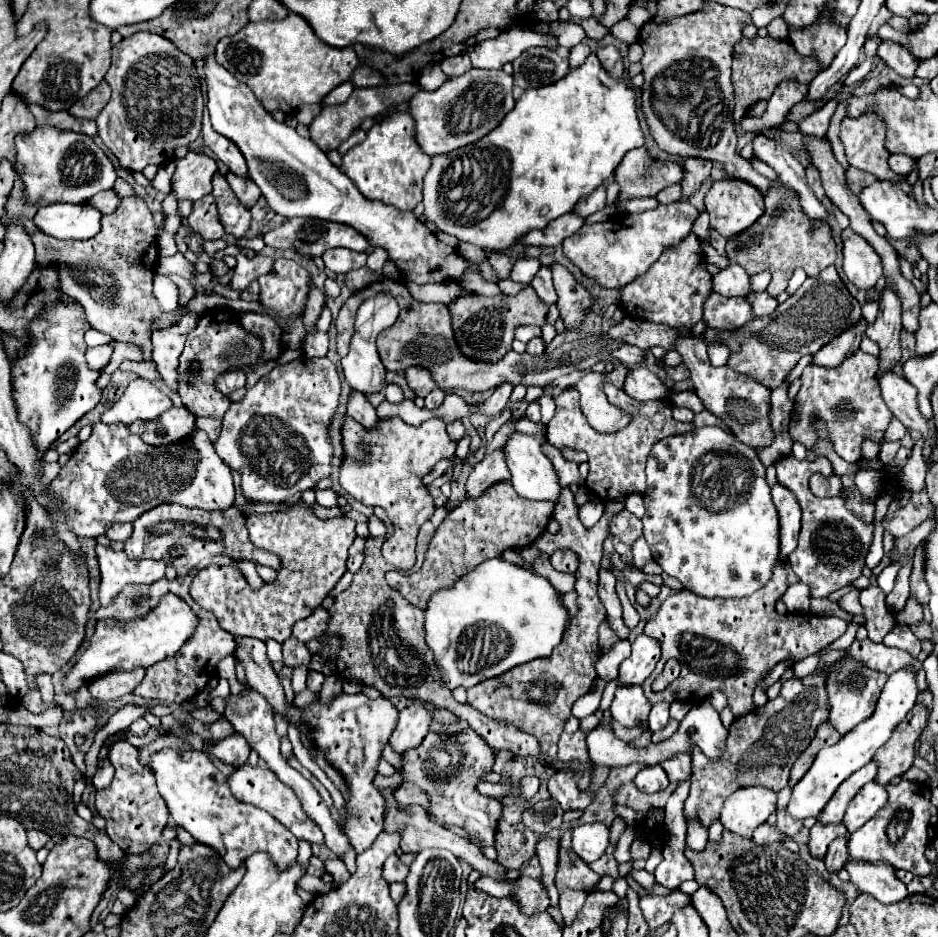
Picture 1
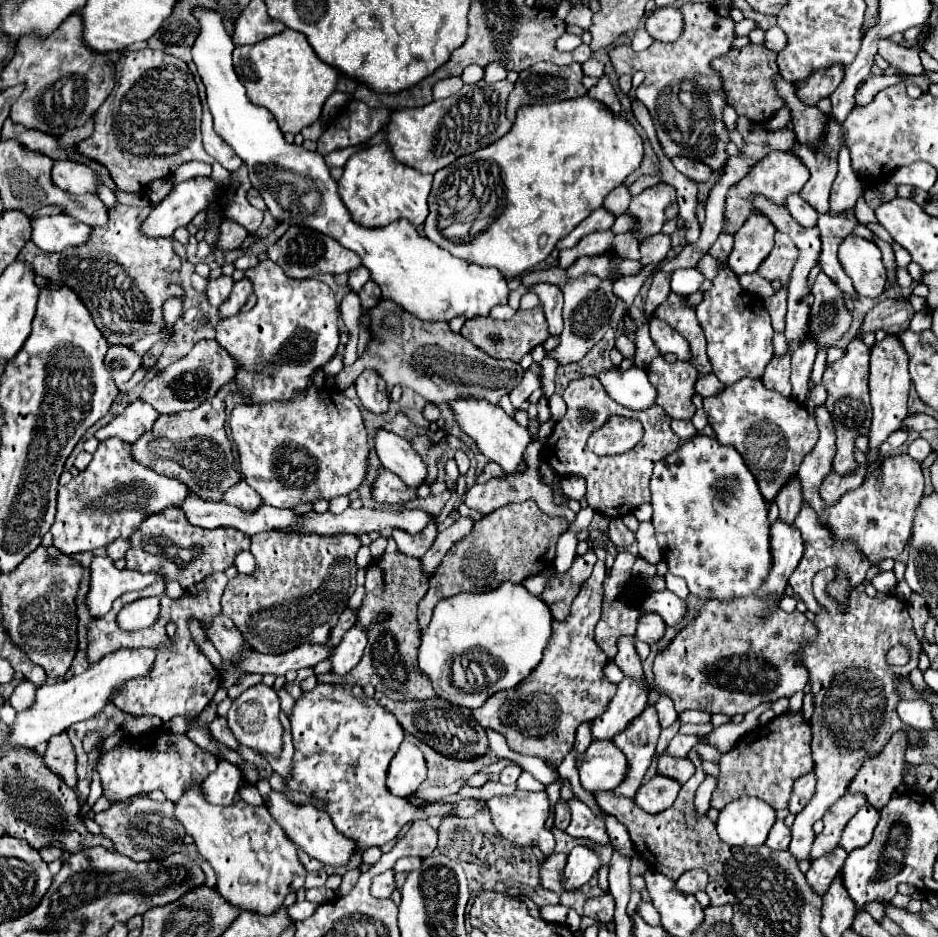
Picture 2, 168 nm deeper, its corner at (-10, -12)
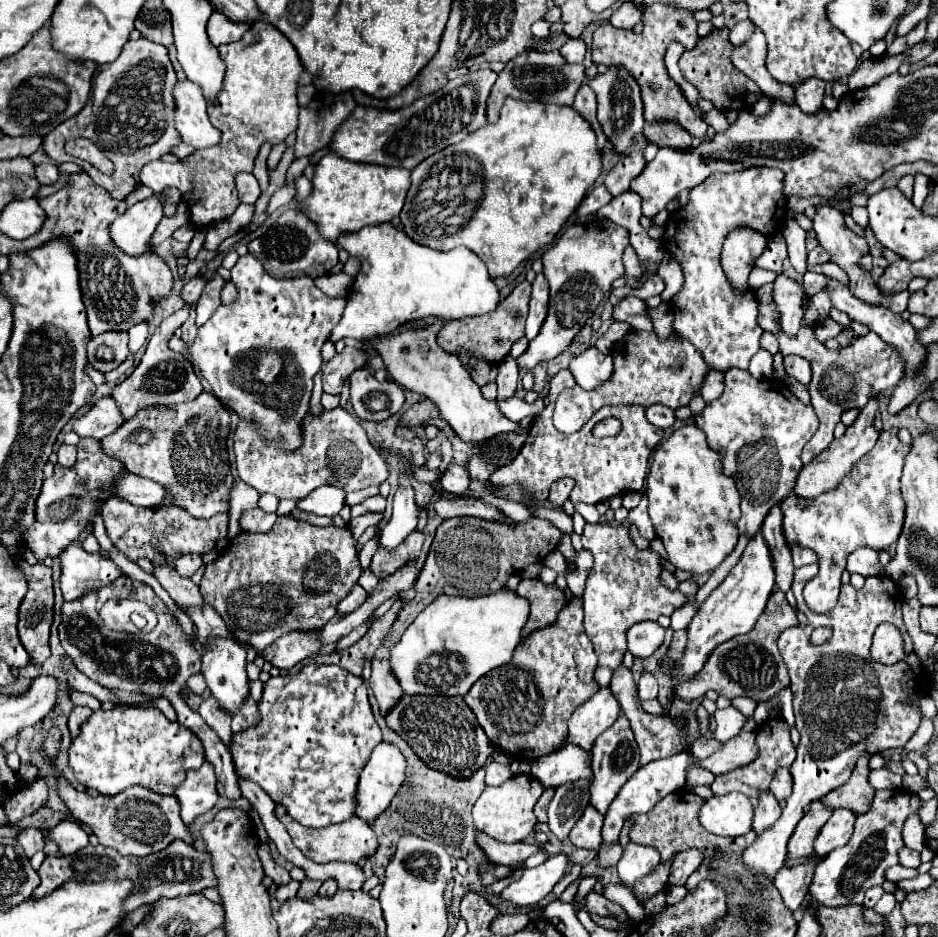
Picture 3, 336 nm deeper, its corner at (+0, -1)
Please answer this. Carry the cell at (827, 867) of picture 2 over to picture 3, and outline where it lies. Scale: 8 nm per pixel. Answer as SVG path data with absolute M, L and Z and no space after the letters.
M808 857L808 861L804 863L798 863L794 867L782 867L774 881L776 881L776 887L780 889L780 895L784 899L784 903L796 911L804 897L808 895L808 887L812 883L812 877L814 877L814 869L818 865L818 857Z

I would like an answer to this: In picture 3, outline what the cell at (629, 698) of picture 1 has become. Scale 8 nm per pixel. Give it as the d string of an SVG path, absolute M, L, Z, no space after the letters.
M620 715L616 719L616 723L606 729L594 743L592 747L592 765L594 765L594 779L590 785L590 803L592 807L596 807L600 813L606 813L608 805L614 801L614 797L618 795L620 787L638 771L640 767L640 751L638 751L638 743L634 739L634 731L630 727L630 721L626 715Z

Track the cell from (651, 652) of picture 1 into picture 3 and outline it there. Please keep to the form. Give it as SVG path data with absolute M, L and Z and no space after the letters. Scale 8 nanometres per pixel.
M602 687L584 705L580 705L568 721L568 741L584 749L592 749L596 737L604 733L622 713L618 699L610 687Z

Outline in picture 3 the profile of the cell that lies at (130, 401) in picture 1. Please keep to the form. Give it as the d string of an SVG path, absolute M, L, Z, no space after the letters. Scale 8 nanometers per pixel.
M102 397L84 417L74 421L74 431L80 437L104 439L124 425L124 415L112 397Z

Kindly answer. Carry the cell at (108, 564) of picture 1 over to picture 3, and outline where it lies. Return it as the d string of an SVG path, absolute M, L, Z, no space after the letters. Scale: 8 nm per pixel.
M78 543L68 545L68 549L60 553L60 559L60 587L66 601L76 601L88 591L98 591L122 575L120 567L112 559L100 553L86 553Z

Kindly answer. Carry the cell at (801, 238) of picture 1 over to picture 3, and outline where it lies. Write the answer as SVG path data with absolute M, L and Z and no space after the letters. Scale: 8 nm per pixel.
M764 331L764 333L762 333L760 345L762 345L764 349L768 349L772 355L776 355L776 353L778 353L778 339L776 339L776 335L774 335L774 333L770 333L770 331Z

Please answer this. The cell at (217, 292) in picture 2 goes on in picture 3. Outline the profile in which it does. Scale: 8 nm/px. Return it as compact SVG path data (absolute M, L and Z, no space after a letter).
M202 275L192 277L192 279L184 285L184 289L182 289L182 299L184 299L186 303L196 303L196 301L200 299L206 283L208 283L208 279L202 277Z

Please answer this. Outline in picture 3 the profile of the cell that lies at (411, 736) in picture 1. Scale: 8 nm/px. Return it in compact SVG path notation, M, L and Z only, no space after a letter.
M380 743L374 751L370 761L366 763L362 775L360 775L360 783L358 783L358 811L356 815L360 819L372 821L376 819L382 811L386 811L386 807L390 805L390 801L394 799L394 795L398 793L400 785L404 783L404 773L406 773L406 757L402 755L402 751L394 745L394 743Z

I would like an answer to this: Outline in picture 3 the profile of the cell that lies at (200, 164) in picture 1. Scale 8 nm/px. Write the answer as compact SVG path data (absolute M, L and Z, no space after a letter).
M160 193L150 195L144 201L128 207L112 225L110 235L120 249L128 255L140 255L150 247L150 237L162 219L162 199Z

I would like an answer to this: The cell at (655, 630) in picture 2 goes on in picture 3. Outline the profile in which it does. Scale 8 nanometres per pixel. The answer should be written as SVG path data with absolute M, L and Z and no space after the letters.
M640 621L628 629L628 651L634 657L650 657L664 641L664 627L656 621Z

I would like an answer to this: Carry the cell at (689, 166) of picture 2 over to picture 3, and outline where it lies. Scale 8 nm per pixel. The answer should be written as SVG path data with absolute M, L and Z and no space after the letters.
M644 125L644 135L658 147L672 147L680 151L692 147L690 133L684 133L680 125Z

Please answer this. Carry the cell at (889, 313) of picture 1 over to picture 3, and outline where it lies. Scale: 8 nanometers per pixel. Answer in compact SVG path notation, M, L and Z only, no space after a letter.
M872 395L870 401L866 403L866 407L860 411L858 419L848 427L846 435L842 439L834 439L832 445L826 449L826 453L820 453L820 457L816 457L816 461L810 461L808 465L802 467L798 479L796 479L796 495L804 497L804 499L814 499L826 491L832 491L852 469L854 465L860 461L862 455L866 455L878 439L878 431L874 427L874 415L878 411L878 395Z

